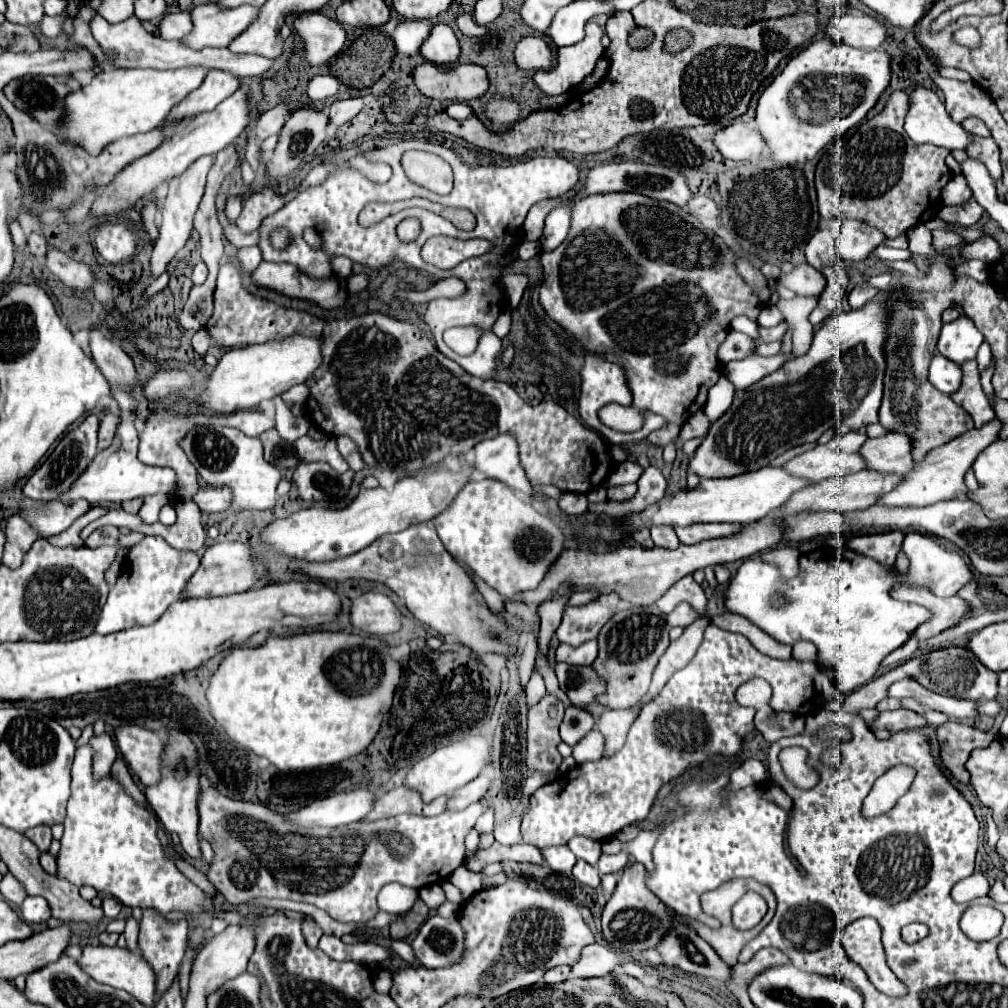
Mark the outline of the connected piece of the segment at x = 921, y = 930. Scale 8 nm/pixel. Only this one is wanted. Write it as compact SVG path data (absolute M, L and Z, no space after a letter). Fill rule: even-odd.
M911 923L911 925L905 925L903 931L901 931L901 937L903 941L907 943L915 943L919 939L923 939L927 935L927 927L923 923Z

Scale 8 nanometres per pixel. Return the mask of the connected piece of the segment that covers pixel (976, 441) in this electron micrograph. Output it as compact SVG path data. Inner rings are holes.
M993 419L991 423L987 423L987 427L983 427L983 431L971 429L965 435L953 439L951 443L945 443L945 445L929 451L923 461L913 463L911 471L897 483L895 489L885 493L879 499L879 503L887 505L887 507L927 507L927 505L933 505L933 503L945 501L945 499L967 499L969 489L967 489L963 477L965 477L967 469L973 465L973 461L977 459L979 451L983 451L991 441L995 441L999 431L1001 431L1001 421Z

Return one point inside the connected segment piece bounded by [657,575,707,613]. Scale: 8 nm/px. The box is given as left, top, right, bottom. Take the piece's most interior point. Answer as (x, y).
(686, 589)

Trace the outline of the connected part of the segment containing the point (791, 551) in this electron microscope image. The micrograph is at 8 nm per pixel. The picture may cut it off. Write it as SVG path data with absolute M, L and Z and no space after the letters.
M787 545L783 549L773 549L769 553L763 553L759 559L765 563L773 563L779 567L783 579L791 579L799 573L799 551L793 545Z

